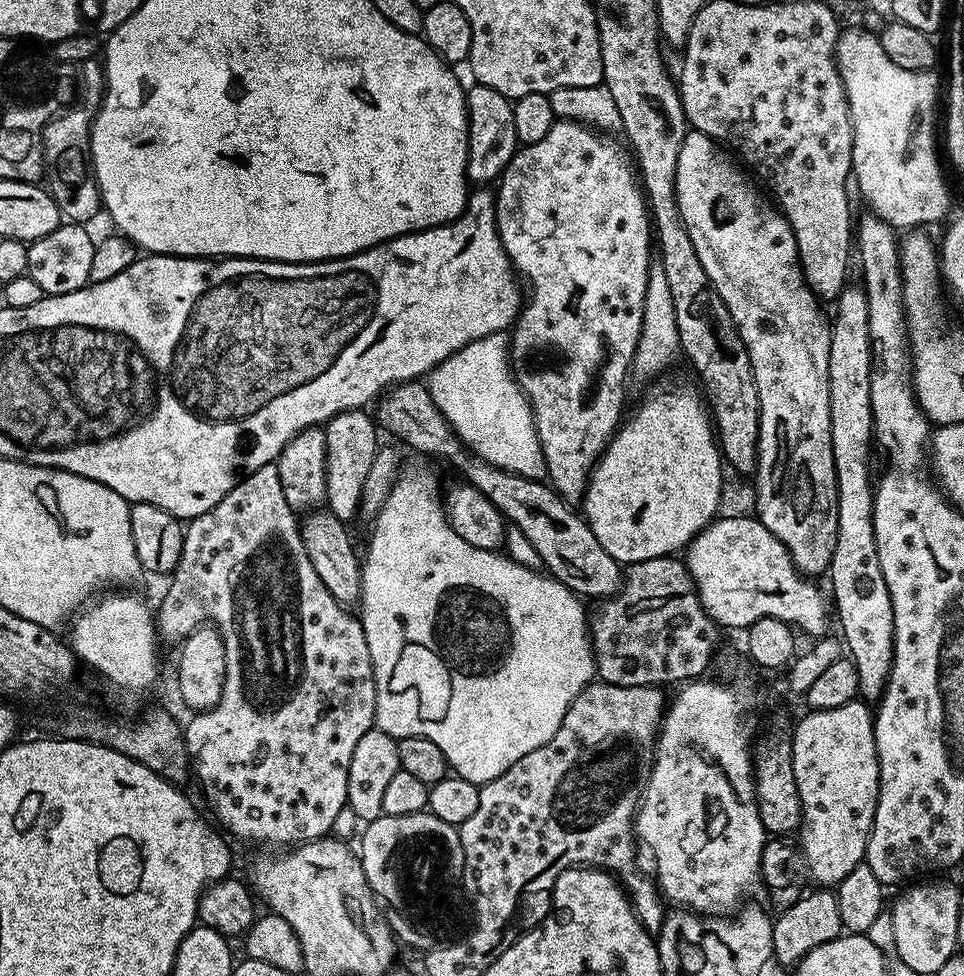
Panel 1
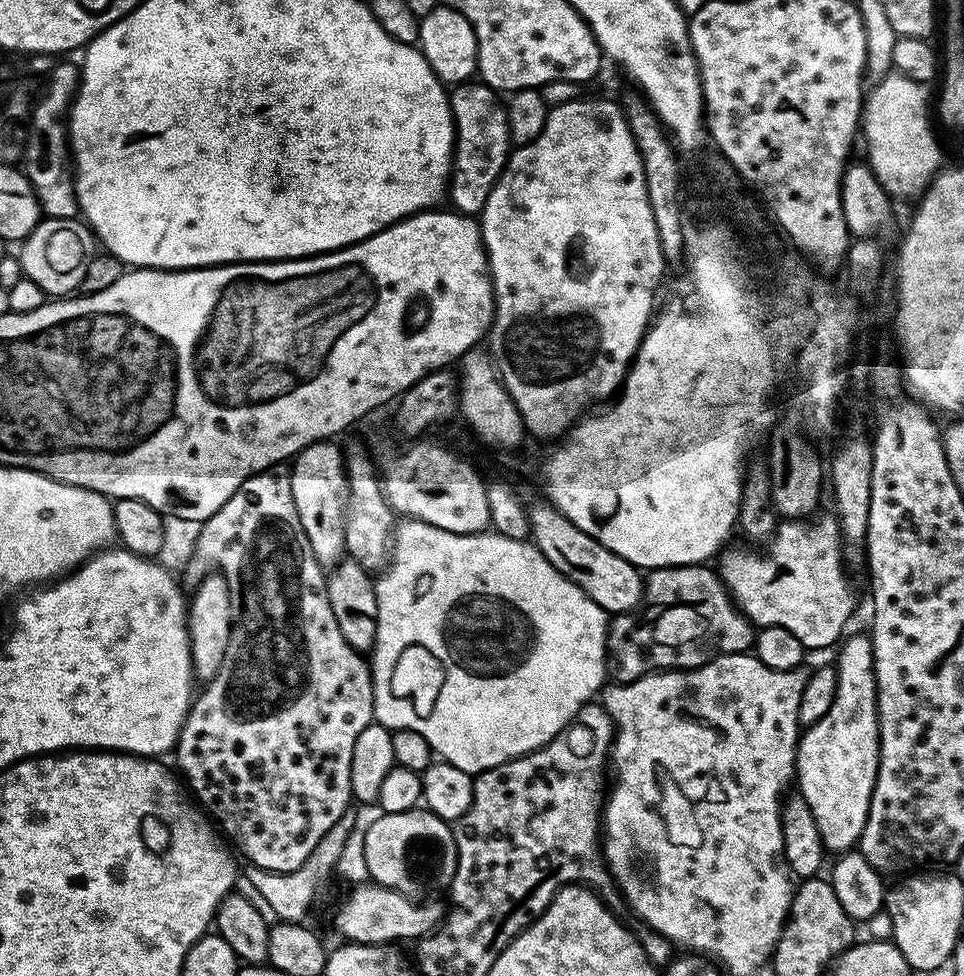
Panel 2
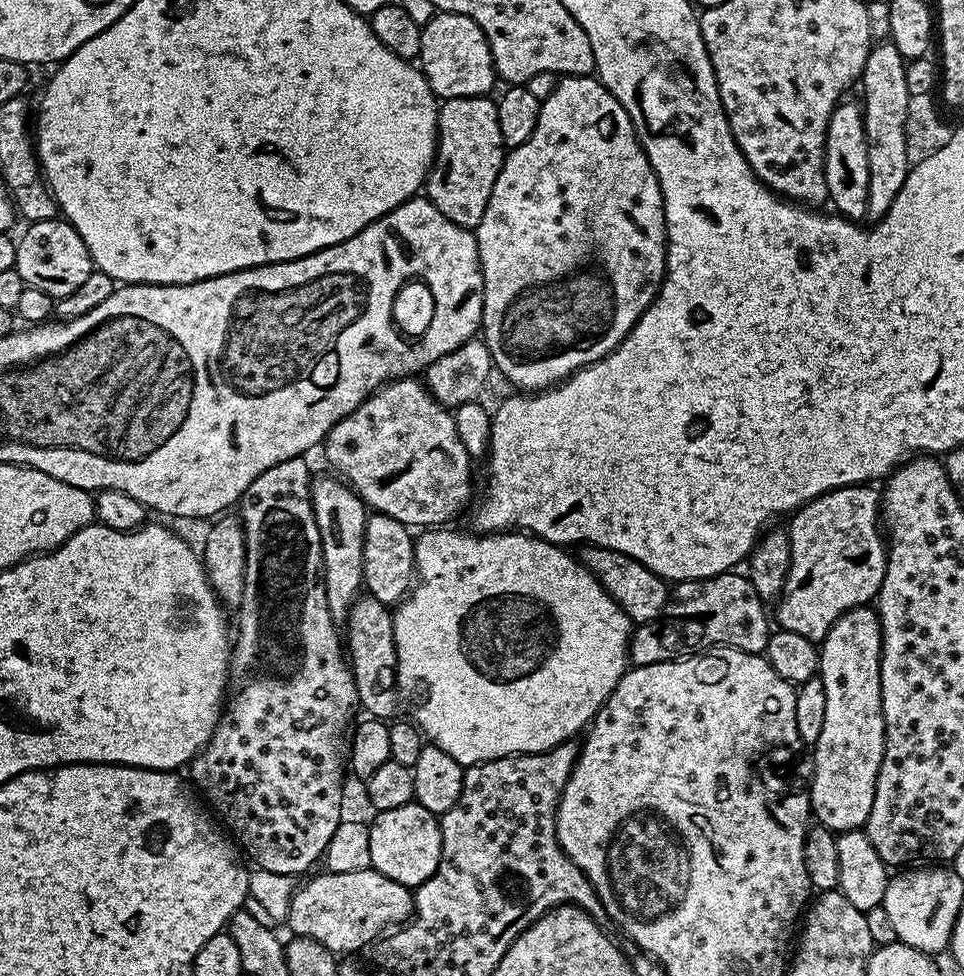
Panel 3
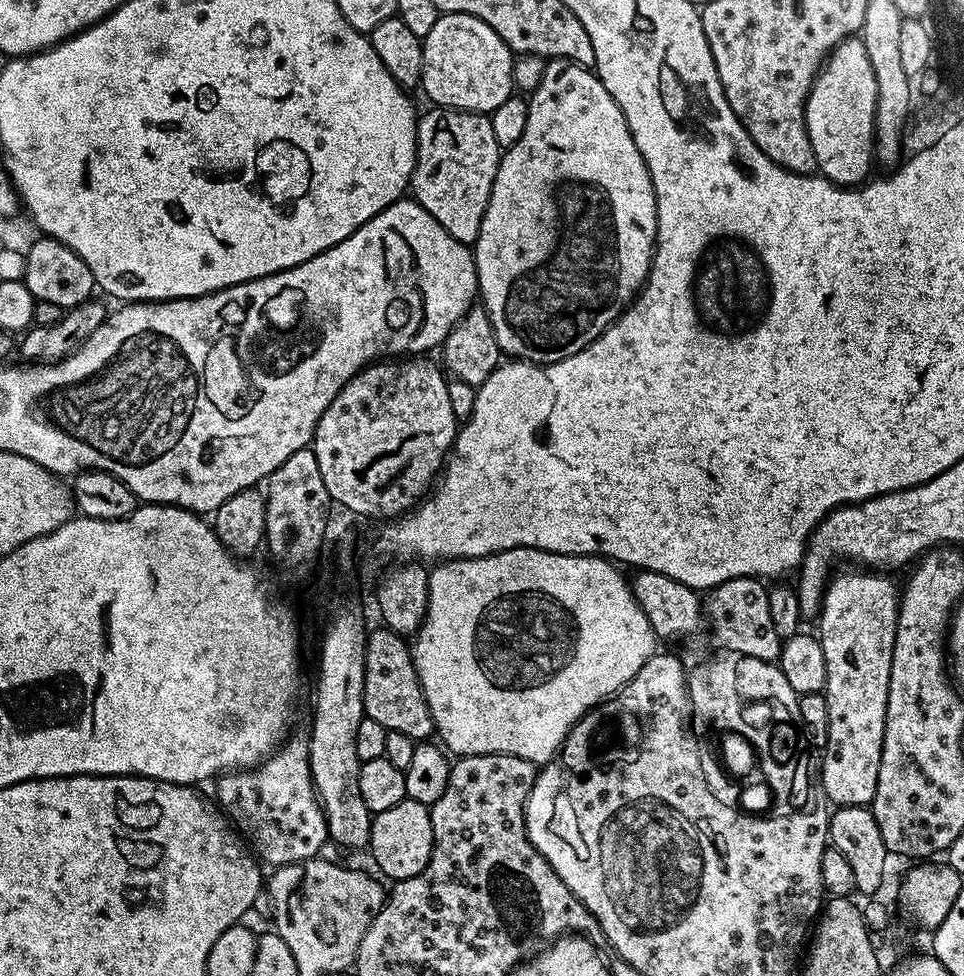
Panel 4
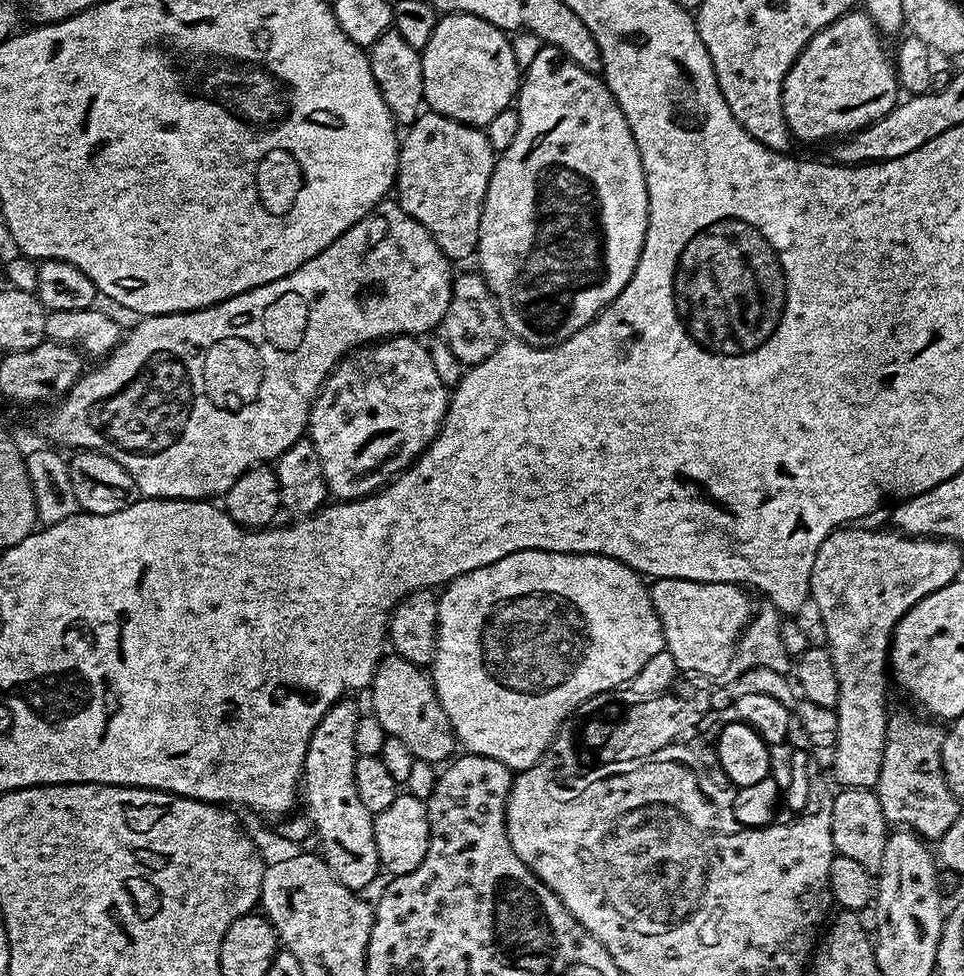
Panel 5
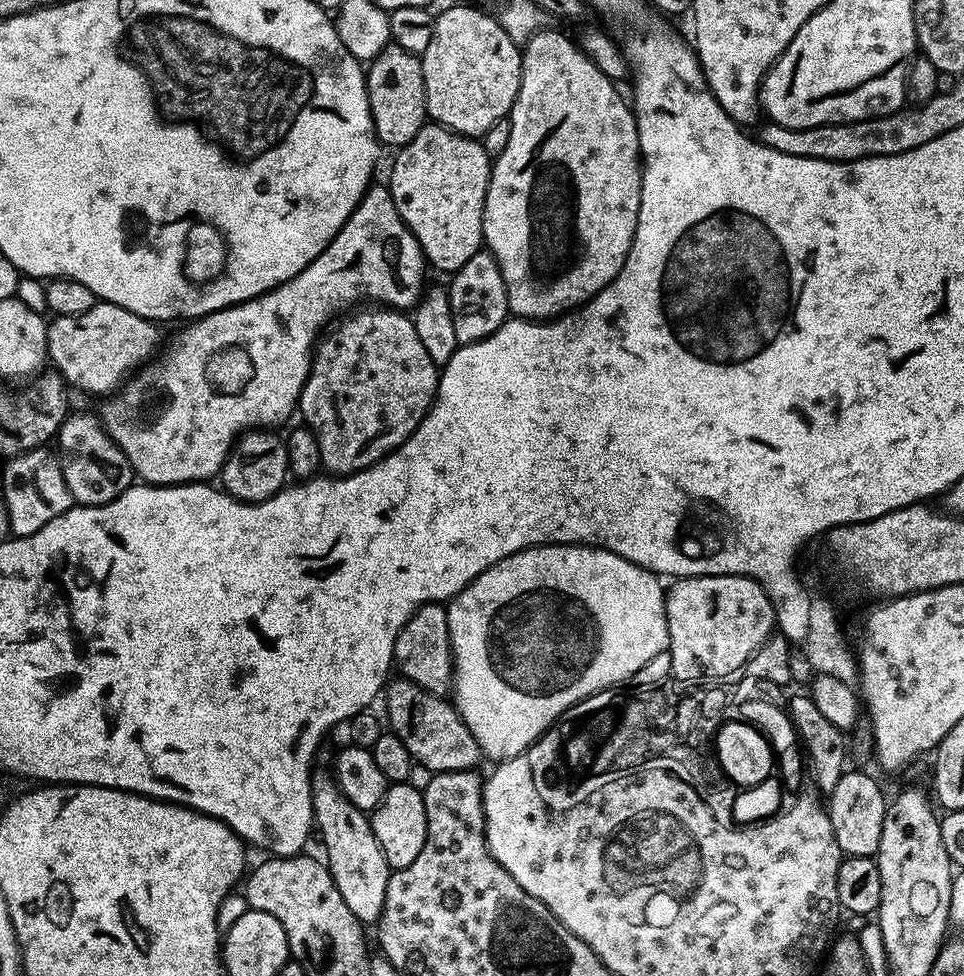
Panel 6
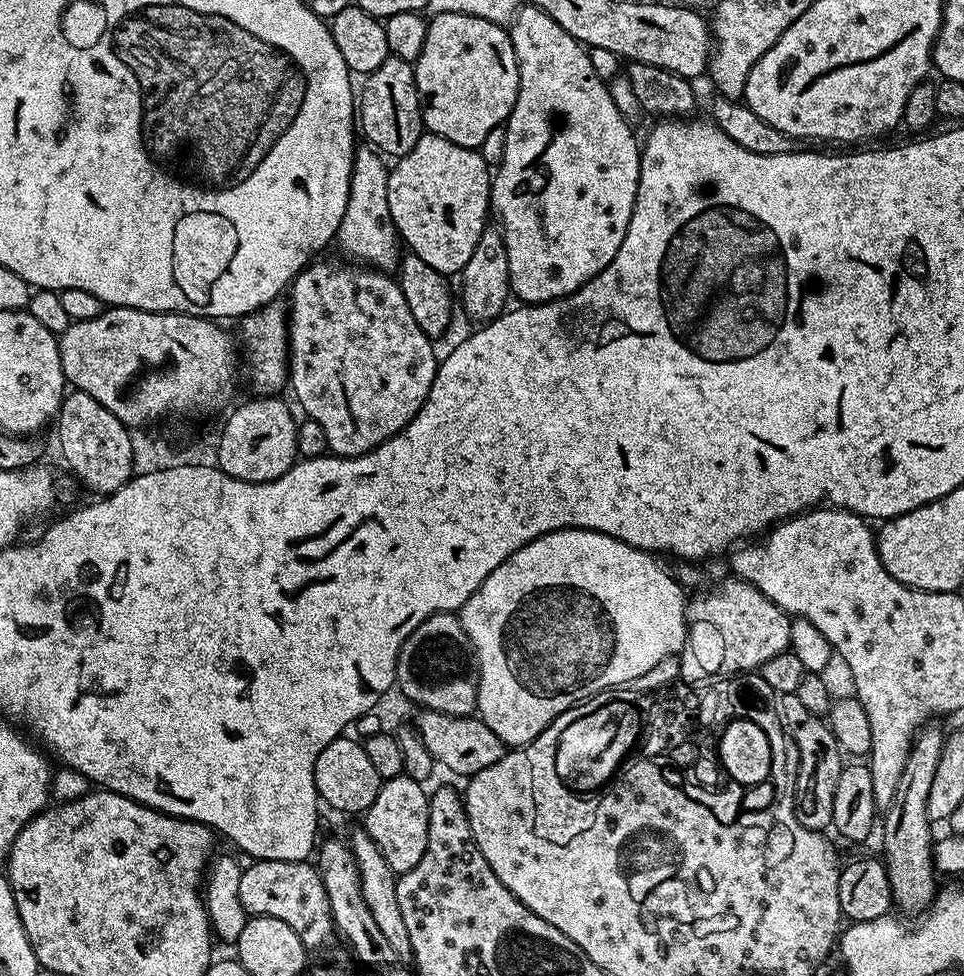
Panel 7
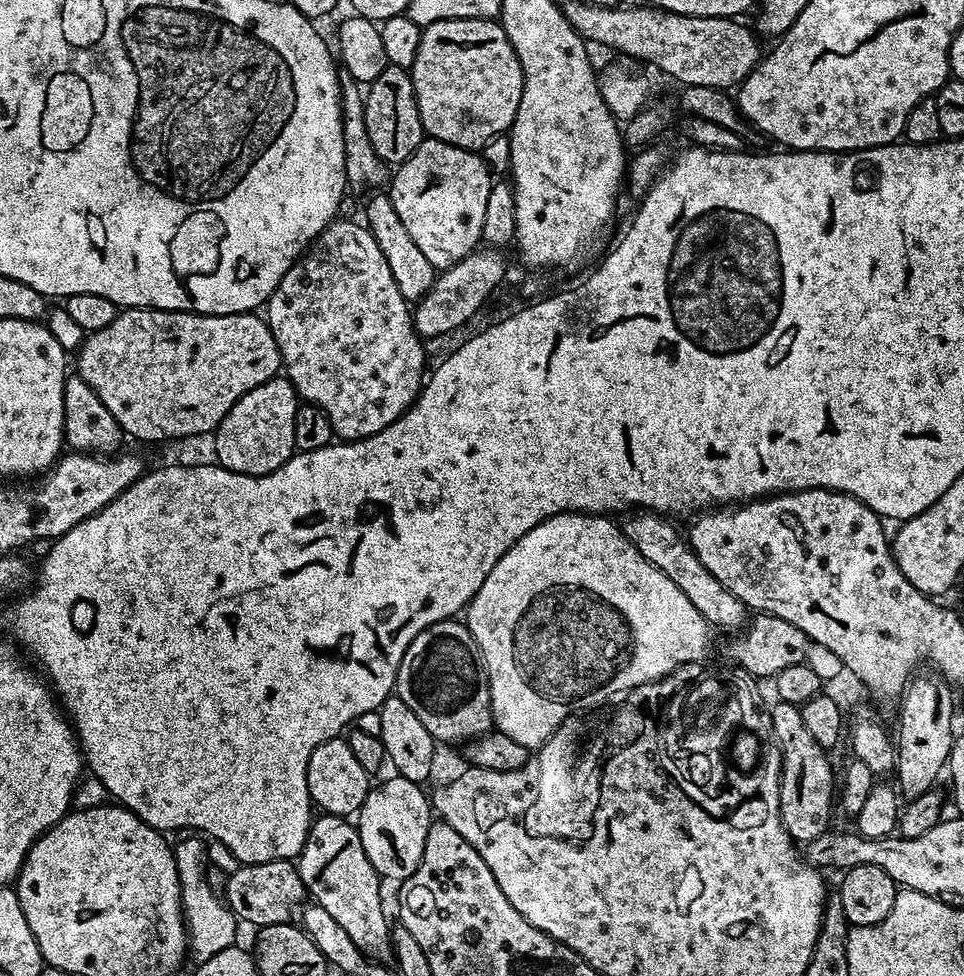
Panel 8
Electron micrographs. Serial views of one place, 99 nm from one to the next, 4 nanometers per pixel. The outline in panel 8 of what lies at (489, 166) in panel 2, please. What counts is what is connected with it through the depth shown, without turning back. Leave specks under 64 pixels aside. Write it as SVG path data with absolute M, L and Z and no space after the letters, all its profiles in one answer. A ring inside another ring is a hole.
M425 138L412 157L395 169L390 195L410 238L414 238L414 243L436 269L443 270L462 262L481 243L486 201L493 183L493 173L488 171L479 151Z

